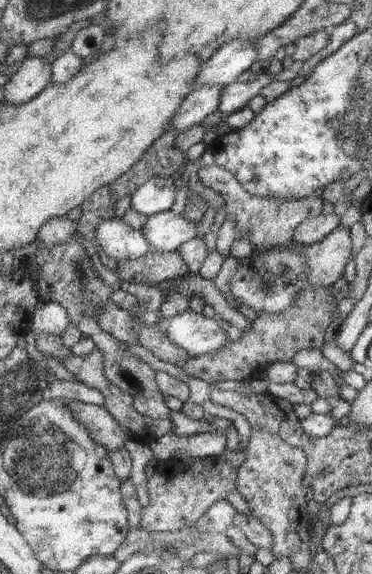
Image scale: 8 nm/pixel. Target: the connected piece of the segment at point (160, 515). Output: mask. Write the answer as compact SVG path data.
M218 457L218 459L214 459L214 461L198 458L196 462L192 462L192 464L186 465L184 463L184 467L186 467L186 469L178 469L178 471L176 471L178 475L174 477L154 475L147 481L150 500L148 507L144 508L144 511L141 513L141 521L138 527L153 532L173 532L191 527L209 511L210 507L212 507L216 501L226 500L230 490L235 488L237 469L232 468L224 457Z

